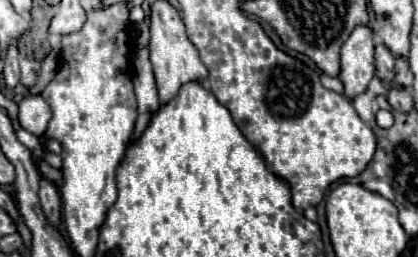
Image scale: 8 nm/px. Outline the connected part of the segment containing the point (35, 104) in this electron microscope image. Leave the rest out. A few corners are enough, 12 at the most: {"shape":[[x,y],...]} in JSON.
{"shape":[[41,95],[19,103],[19,123],[41,137],[51,109]]}

